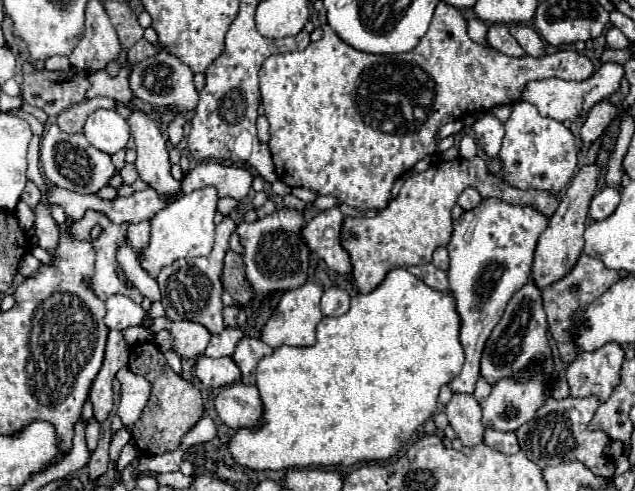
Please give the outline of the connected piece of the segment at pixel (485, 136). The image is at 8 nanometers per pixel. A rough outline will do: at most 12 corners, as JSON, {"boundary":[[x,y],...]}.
{"boundary":[[491,113],[473,123],[475,139],[489,157],[497,157],[503,123]]}

